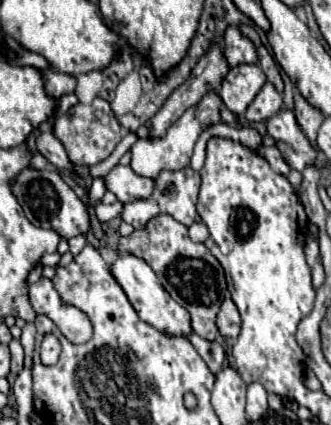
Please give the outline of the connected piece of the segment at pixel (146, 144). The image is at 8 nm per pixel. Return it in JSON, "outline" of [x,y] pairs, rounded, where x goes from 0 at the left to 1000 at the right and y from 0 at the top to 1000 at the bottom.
{"outline":[[[640,212],[628,216],[592,249],[574,249],[508,306],[508,315],[483,329],[417,329],[405,344],[399,344],[399,400],[423,414],[441,414],[441,419],[471,419],[489,395],[502,400],[544,400],[544,395],[562,395],[574,391],[574,372],[580,372],[580,353],[586,353],[586,339],[604,320],[604,311],[616,306],[616,292],[622,301],[640,296],[640,292],[659,292],[665,287],[665,254],[671,254],[671,231]]]}

